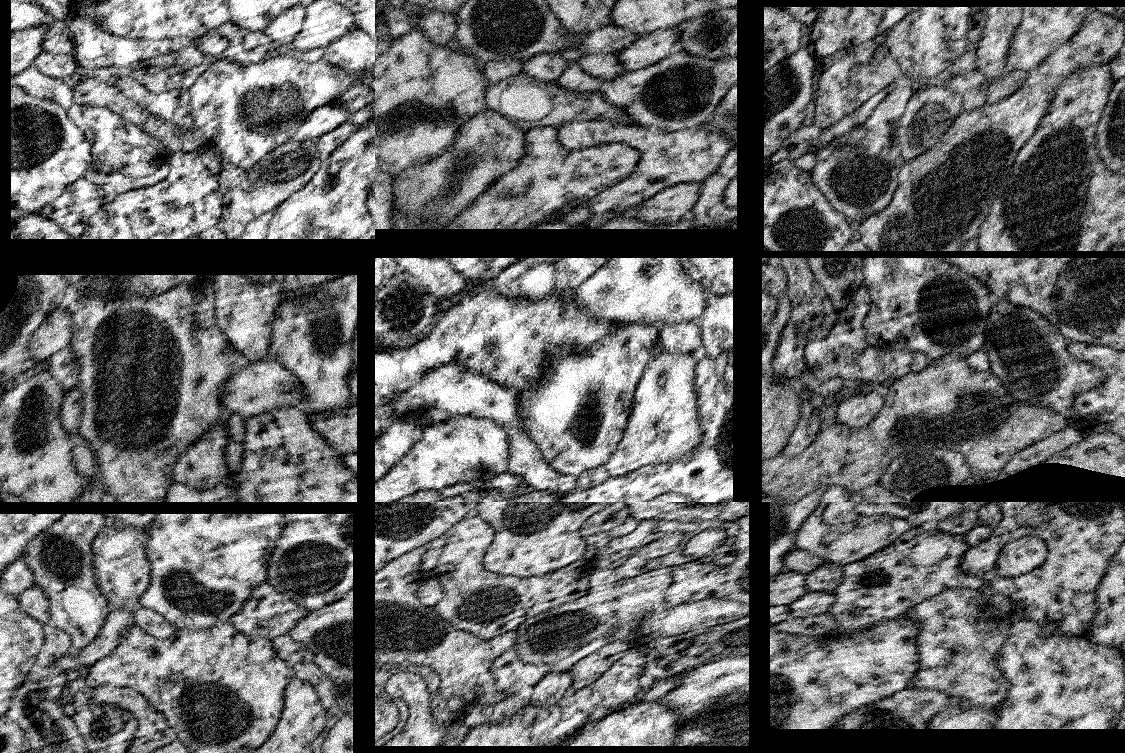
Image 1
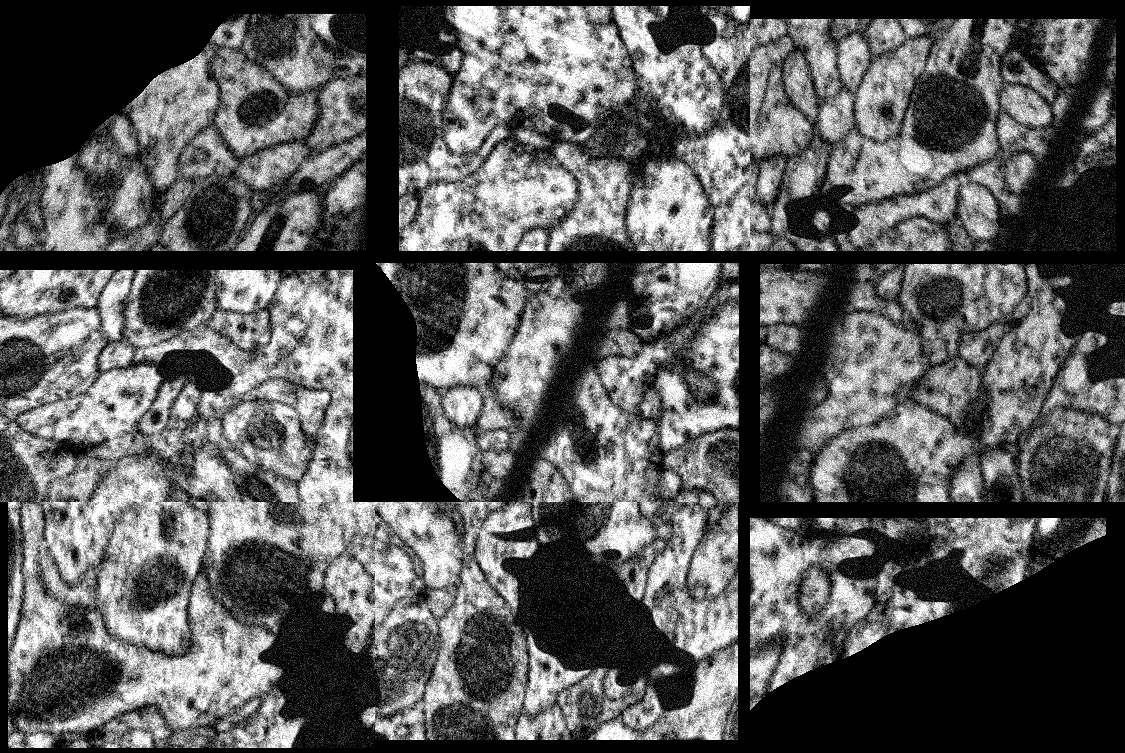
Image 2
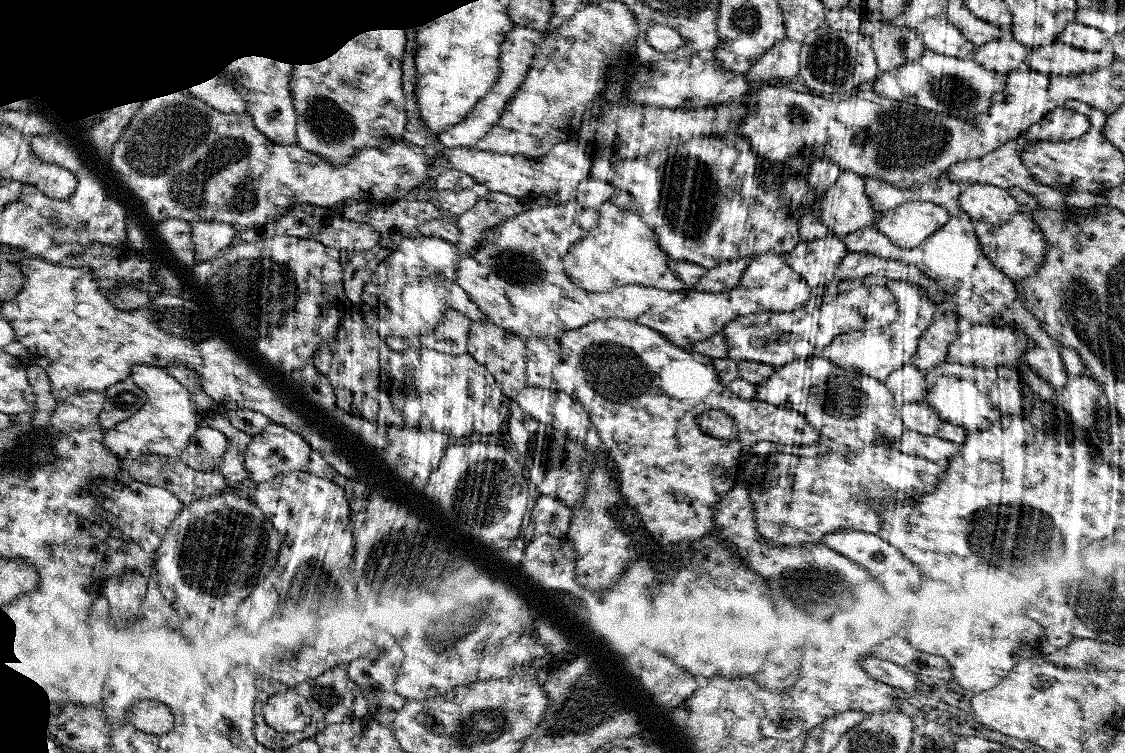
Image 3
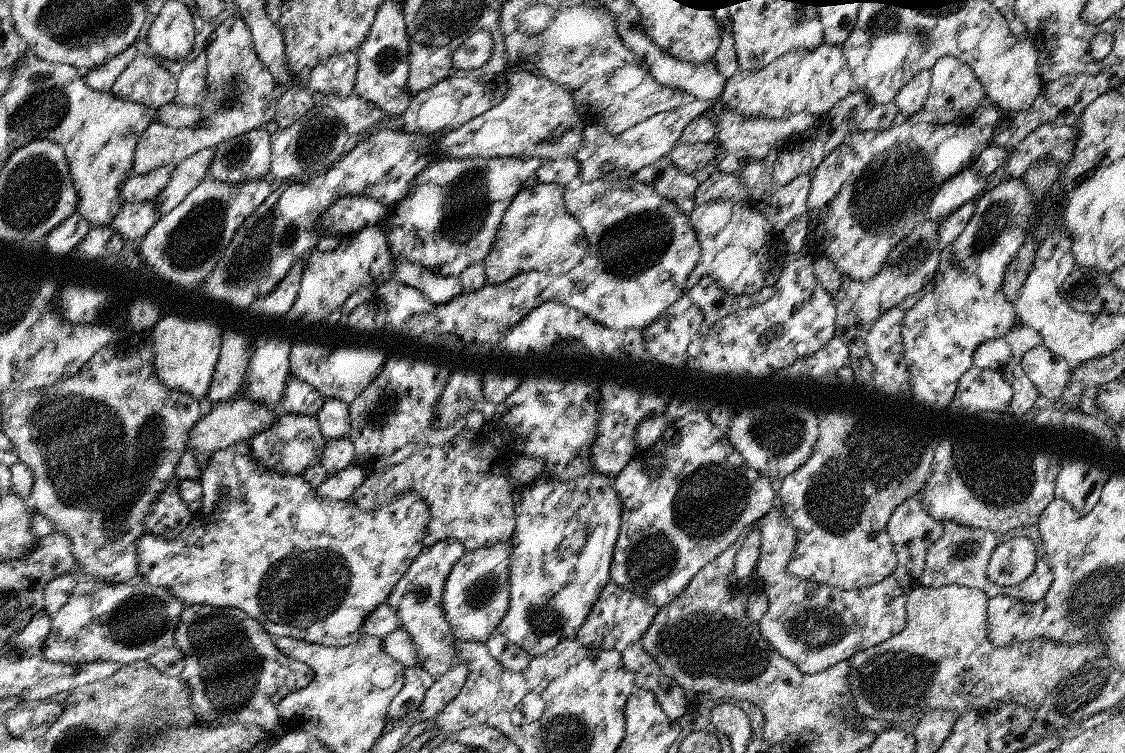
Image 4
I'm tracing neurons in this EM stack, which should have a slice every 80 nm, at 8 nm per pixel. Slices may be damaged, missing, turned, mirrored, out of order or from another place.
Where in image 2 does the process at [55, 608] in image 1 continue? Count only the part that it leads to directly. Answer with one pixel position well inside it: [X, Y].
[114, 296]

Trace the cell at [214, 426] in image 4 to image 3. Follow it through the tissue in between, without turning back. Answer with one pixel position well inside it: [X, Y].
[979, 347]

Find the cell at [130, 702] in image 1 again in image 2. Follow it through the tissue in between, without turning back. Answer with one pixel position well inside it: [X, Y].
[310, 404]

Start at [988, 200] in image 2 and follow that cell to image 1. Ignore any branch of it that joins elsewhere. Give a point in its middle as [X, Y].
[665, 209]

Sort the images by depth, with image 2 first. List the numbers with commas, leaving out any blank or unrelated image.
2, 3, 4, 1

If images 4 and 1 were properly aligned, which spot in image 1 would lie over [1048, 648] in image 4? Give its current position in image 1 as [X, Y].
[734, 599]

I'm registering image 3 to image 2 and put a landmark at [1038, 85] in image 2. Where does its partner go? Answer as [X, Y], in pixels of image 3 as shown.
[817, 213]

